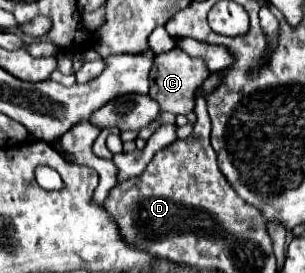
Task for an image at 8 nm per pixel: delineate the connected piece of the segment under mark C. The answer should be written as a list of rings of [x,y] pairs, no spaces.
[[[174,48],[168,54],[160,54],[154,58],[154,66],[150,70],[150,96],[160,104],[162,112],[172,114],[190,114],[194,110],[194,90],[210,76],[204,68],[202,60],[190,58],[180,48]]]

